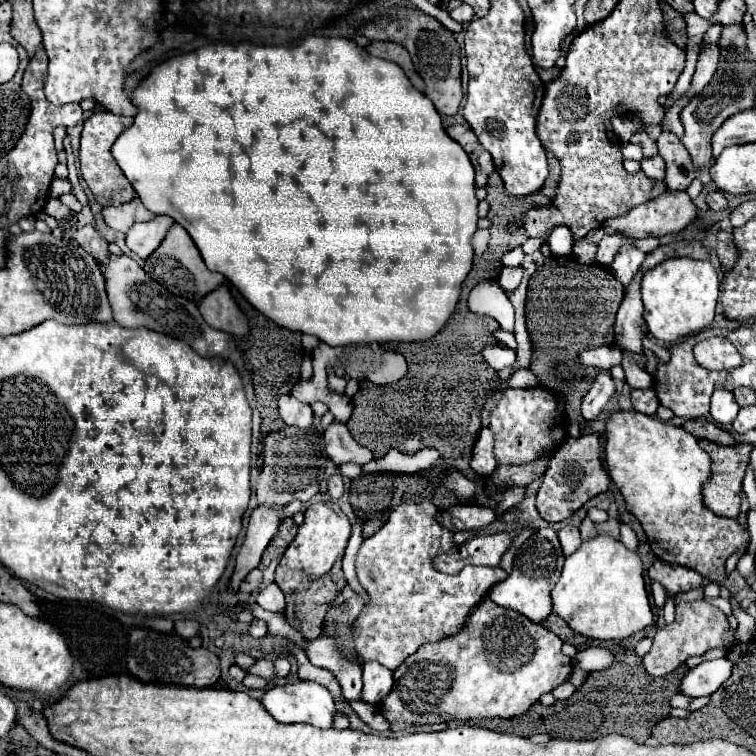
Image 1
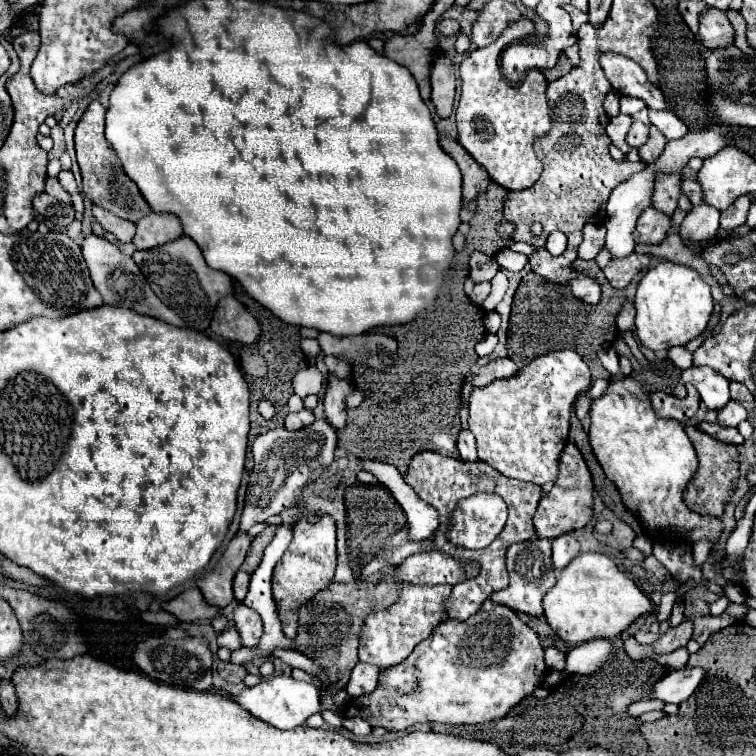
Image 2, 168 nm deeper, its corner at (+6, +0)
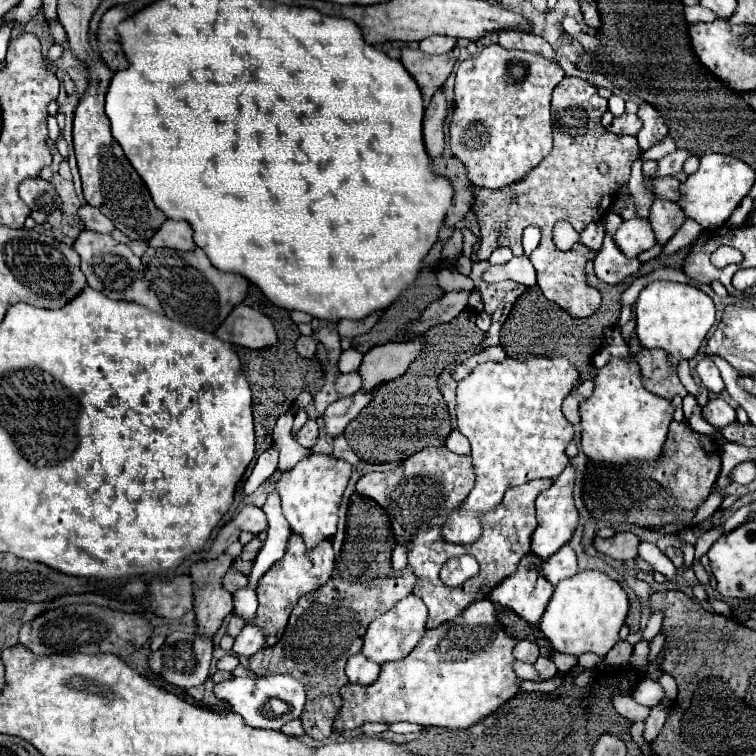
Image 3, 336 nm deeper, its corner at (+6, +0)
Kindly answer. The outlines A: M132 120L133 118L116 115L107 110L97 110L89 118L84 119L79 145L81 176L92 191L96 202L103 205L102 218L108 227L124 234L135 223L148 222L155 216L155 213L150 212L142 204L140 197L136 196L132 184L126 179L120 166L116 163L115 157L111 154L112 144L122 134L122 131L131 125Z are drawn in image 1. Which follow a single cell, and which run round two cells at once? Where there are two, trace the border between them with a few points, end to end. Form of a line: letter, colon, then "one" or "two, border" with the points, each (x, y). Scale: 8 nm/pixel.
A: two, border (135, 196), (115, 206), (103, 206)

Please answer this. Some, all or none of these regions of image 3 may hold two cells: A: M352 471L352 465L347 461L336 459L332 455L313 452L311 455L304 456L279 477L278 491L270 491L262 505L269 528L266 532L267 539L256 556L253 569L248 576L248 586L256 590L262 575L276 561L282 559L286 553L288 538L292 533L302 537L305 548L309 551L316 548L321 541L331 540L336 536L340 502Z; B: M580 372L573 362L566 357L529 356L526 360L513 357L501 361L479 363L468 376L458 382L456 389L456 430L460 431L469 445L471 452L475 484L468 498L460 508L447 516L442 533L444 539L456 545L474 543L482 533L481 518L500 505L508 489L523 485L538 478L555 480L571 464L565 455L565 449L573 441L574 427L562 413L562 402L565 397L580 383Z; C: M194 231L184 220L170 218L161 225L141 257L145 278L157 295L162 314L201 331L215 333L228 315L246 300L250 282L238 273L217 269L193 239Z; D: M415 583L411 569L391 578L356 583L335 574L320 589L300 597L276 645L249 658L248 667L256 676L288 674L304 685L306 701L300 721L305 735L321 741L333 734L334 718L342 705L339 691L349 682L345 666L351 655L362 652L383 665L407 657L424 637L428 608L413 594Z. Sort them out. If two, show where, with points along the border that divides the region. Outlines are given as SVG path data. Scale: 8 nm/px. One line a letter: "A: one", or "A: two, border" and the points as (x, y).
A: two, border (277, 491), (282, 514), (292, 532)
B: one
C: two, border (149, 246), (166, 247), (180, 251), (193, 251), (196, 247)
D: two, border (412, 594), (410, 593), (396, 602), (367, 626), (363, 634), (361, 651)

